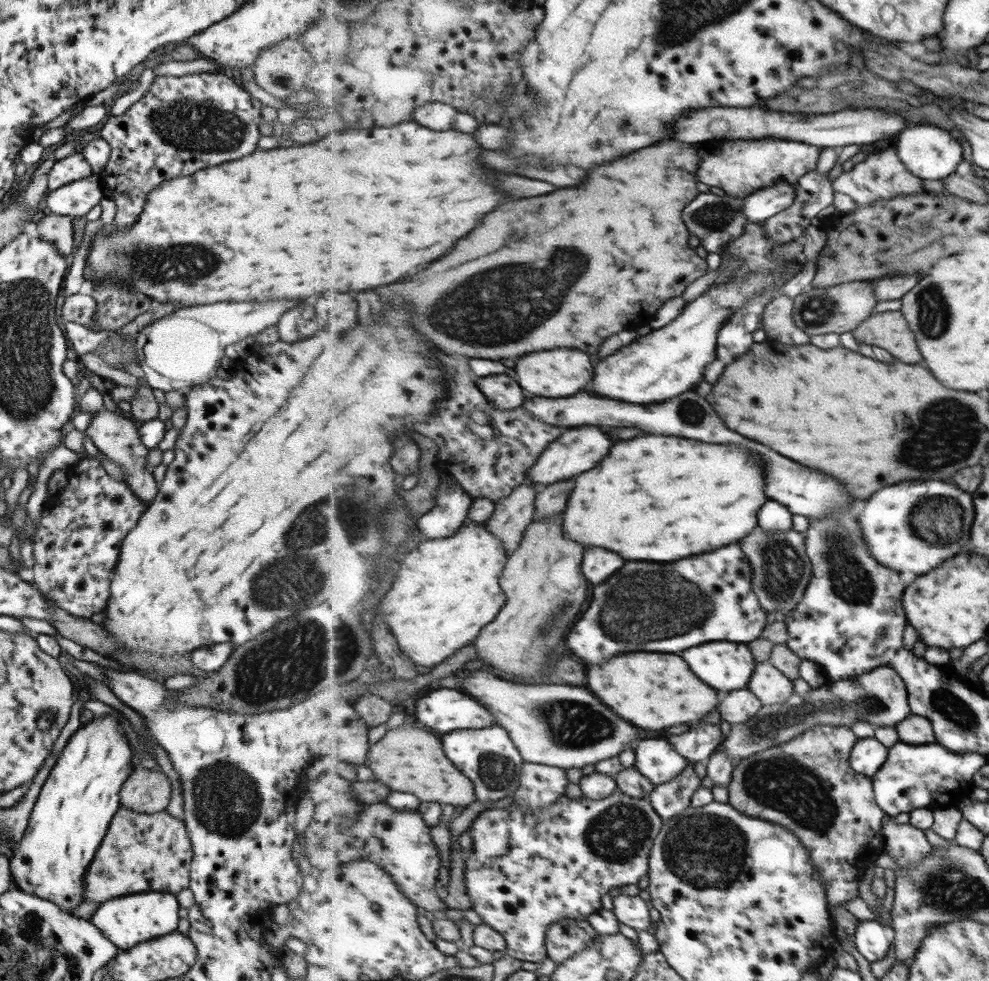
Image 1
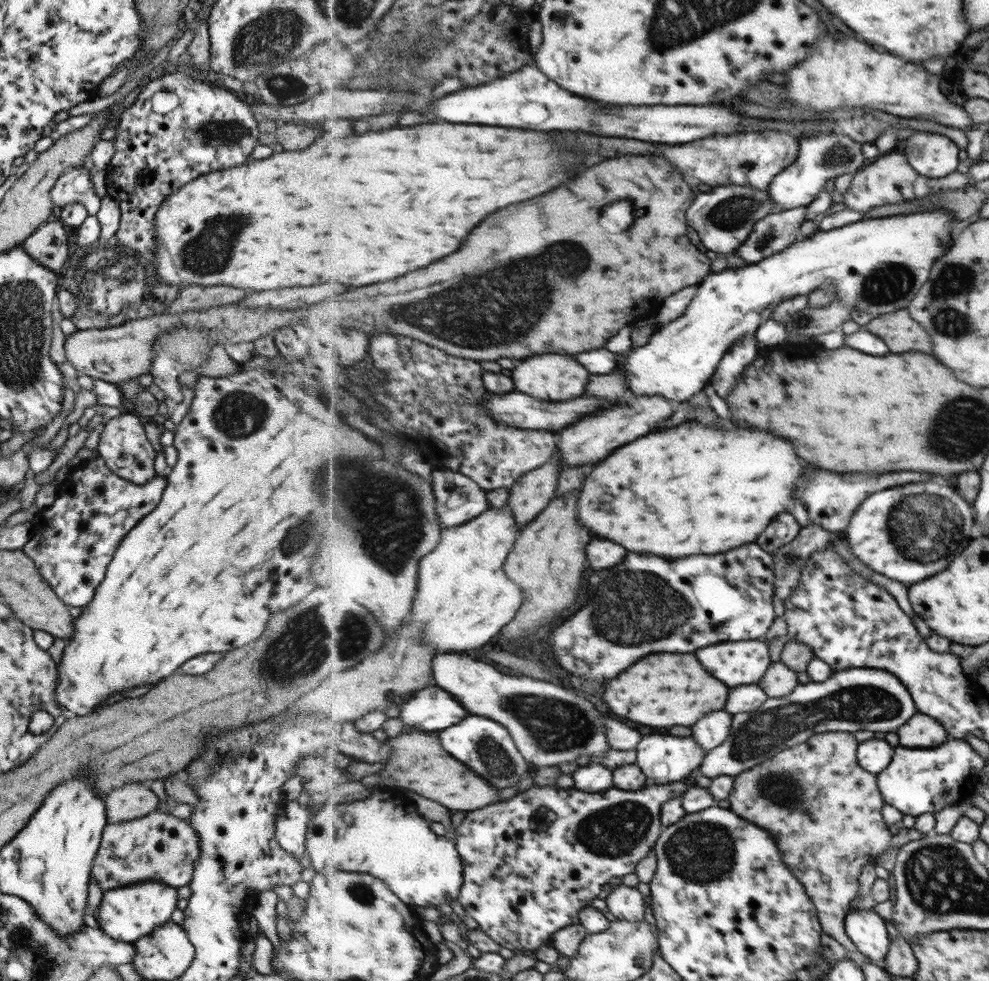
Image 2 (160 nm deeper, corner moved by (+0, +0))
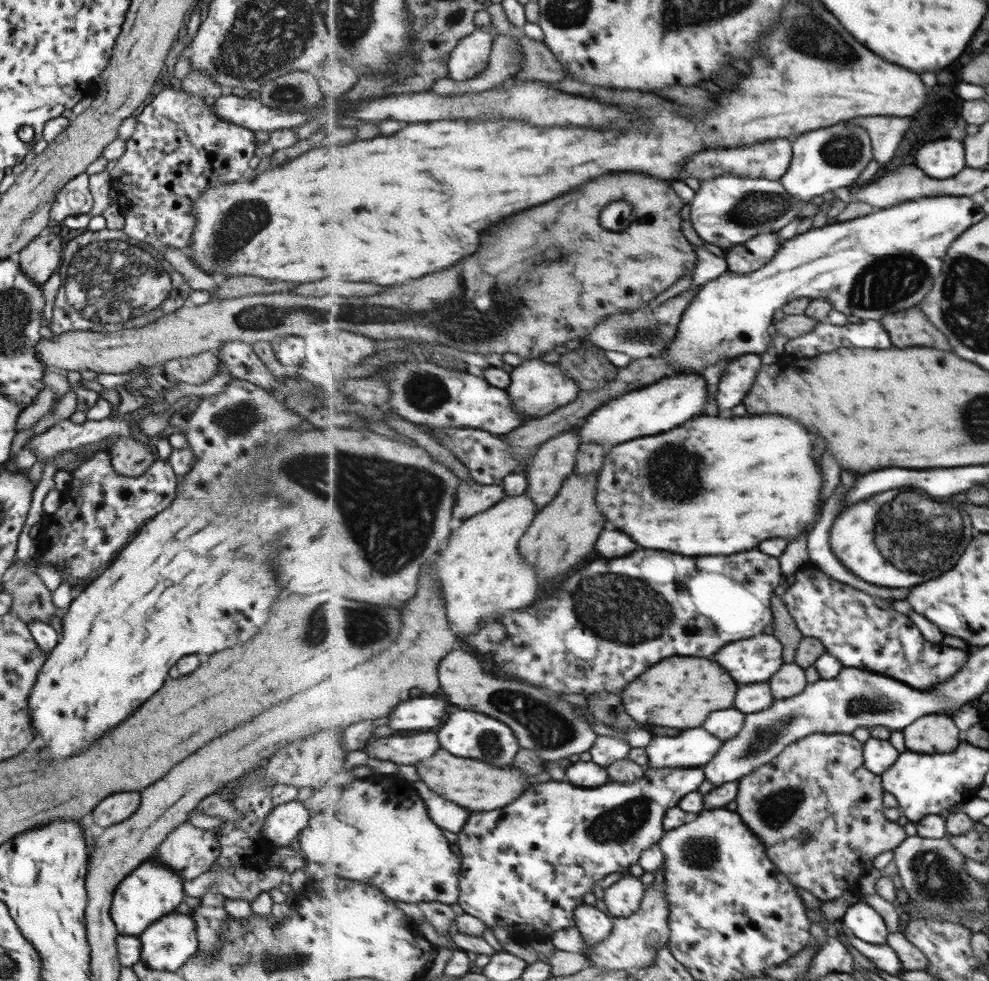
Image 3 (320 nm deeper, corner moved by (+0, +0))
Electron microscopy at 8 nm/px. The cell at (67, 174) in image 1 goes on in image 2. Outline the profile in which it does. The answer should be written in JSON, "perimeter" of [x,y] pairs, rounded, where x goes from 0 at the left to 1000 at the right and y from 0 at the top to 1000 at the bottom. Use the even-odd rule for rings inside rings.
{"perimeter":[[[83,169],[67,173],[52,191],[51,203],[56,216],[67,208],[84,208],[89,219],[95,219],[101,211],[101,202],[94,196],[91,177]]]}

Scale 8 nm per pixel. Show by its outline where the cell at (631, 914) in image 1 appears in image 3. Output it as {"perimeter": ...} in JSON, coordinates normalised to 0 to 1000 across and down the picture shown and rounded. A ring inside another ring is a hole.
{"perimeter":[[[634,892],[611,907],[610,917],[620,935],[635,935],[646,928],[654,903],[647,895]]]}

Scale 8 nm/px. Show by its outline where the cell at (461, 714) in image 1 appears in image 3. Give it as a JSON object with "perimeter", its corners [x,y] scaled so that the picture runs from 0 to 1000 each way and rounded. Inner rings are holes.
{"perimeter":[[[418,709],[395,725],[391,739],[397,744],[436,744],[446,740],[452,730],[454,722],[450,714]]]}

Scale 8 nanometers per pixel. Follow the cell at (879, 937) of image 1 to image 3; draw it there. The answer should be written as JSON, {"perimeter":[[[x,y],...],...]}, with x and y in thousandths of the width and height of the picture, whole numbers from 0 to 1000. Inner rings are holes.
{"perimeter":[[[869,917],[863,923],[856,926],[850,939],[860,948],[860,950],[883,962],[895,962],[900,953],[893,934],[874,917]]]}

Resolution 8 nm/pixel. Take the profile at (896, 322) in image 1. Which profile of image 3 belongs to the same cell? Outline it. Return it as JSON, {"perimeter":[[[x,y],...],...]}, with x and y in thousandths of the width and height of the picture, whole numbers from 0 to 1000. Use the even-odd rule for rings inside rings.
{"perimeter":[[[925,312],[893,324],[907,355],[917,353],[945,353],[949,357],[964,357],[960,345],[935,322],[932,314]]]}

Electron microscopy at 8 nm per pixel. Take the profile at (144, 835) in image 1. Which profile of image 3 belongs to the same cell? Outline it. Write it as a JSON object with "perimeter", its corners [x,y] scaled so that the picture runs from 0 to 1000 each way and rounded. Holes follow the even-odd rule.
{"perimeter":[[[185,838],[169,849],[148,876],[173,885],[184,898],[208,889],[222,872],[222,862],[213,846]]]}

